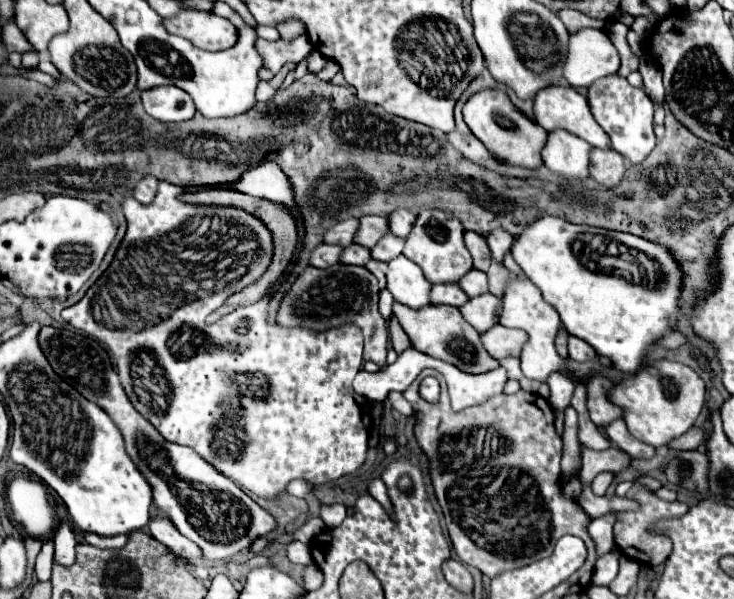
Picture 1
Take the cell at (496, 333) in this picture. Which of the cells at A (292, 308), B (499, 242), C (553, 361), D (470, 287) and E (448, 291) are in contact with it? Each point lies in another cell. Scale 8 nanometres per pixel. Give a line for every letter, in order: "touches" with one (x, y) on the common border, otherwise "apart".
A: apart
B: apart
C: touches (519, 328)
D: apart
E: apart

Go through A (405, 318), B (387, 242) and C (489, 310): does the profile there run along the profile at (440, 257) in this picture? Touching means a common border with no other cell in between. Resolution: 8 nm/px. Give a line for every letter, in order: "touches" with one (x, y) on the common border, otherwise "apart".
A: apart
B: touches (404, 245)
C: apart

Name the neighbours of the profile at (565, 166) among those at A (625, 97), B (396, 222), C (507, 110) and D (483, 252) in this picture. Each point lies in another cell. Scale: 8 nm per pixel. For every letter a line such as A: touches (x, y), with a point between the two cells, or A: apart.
A: apart
B: apart
C: touches (543, 148)
D: apart

